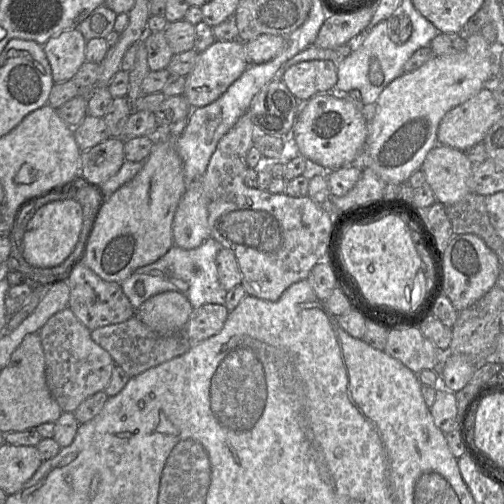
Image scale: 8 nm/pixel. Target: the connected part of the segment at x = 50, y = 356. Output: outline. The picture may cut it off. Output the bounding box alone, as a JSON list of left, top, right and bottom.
[38,307,115,412]

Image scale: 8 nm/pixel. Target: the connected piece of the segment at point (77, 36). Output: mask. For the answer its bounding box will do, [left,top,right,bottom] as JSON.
[44,29,86,83]

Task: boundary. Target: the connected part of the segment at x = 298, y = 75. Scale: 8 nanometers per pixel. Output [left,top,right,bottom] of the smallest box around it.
[281,60,337,101]

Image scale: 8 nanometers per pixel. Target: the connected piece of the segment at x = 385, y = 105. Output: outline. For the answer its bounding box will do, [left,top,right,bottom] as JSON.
[349,32,499,184]

